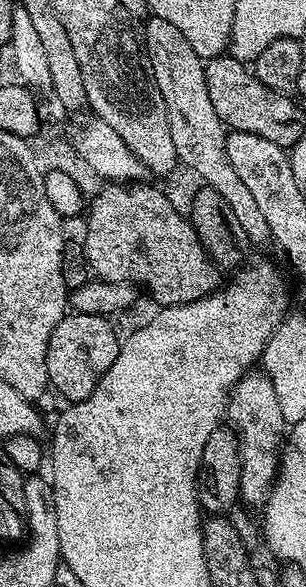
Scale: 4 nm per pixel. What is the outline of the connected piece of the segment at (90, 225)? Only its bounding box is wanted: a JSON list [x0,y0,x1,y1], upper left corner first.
[84,184,220,302]

